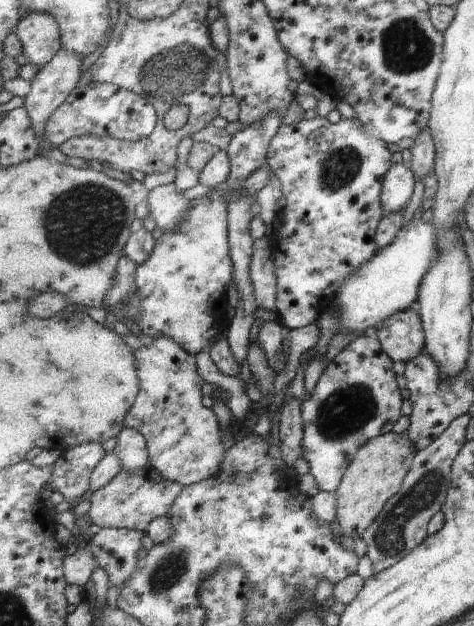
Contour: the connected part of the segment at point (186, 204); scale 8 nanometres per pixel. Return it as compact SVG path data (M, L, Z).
M173 181L152 189L147 201L156 226L165 233L179 232L182 229L187 213L192 209L193 200L187 198Z

